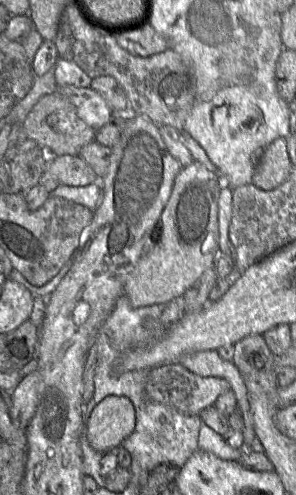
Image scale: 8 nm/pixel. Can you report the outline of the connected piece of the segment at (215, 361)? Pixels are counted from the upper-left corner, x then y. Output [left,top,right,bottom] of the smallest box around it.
[179,350,250,413]

